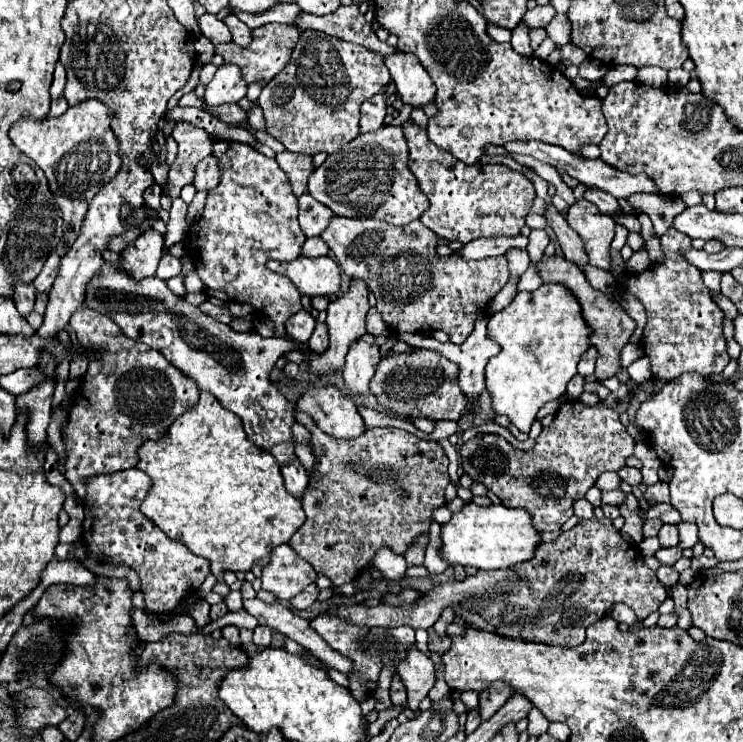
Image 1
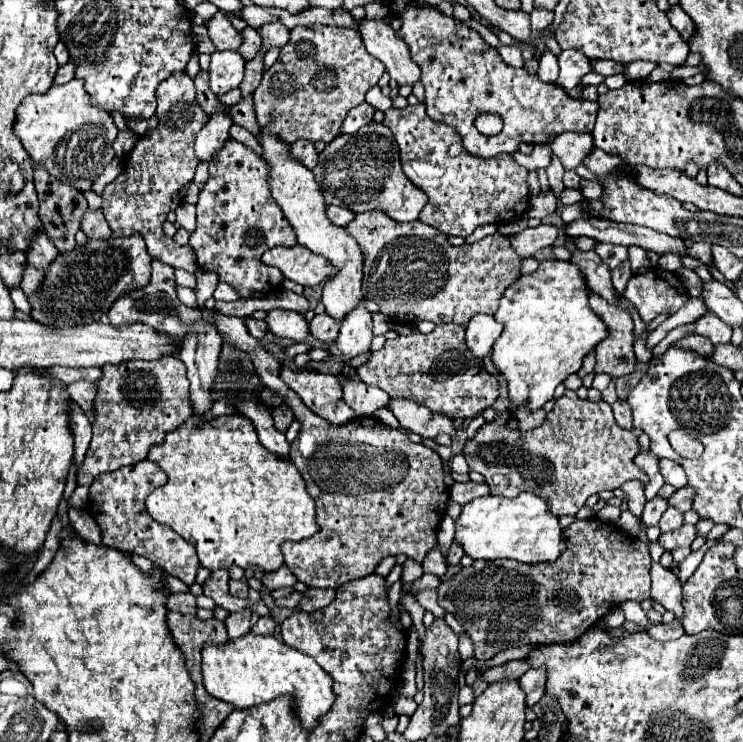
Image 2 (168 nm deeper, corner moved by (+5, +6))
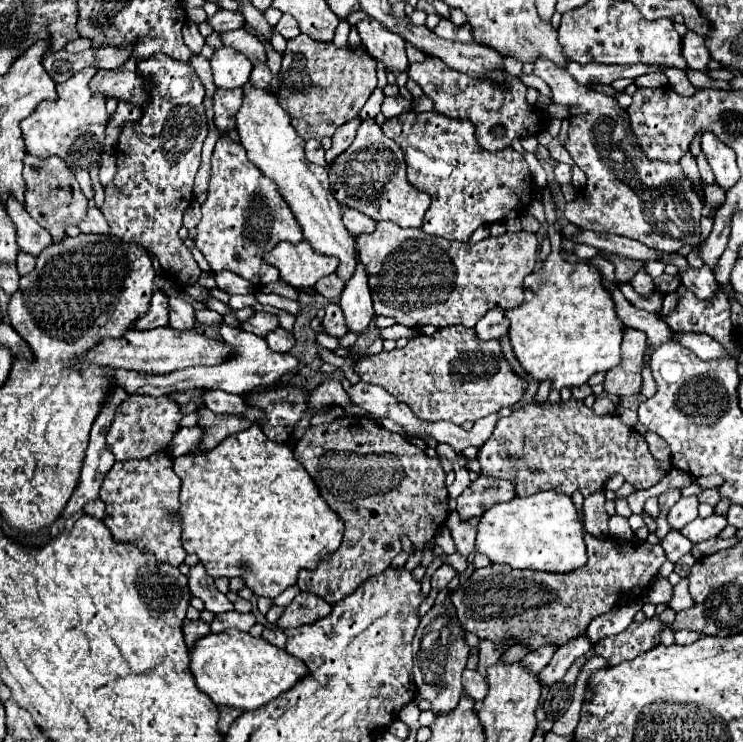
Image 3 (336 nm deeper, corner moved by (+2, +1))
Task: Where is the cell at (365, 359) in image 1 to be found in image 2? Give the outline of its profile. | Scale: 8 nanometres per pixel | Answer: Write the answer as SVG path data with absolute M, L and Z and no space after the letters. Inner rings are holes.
M361 298L359 304L343 318L341 332L337 338L337 346L343 352L343 356L359 356L369 352L373 334L371 334L371 312L365 306L365 300Z

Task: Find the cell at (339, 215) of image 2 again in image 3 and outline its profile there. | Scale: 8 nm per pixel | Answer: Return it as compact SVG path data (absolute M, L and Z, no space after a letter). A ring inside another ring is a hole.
M344 209L344 225L352 235L360 235L360 233L372 233L376 223L356 209Z

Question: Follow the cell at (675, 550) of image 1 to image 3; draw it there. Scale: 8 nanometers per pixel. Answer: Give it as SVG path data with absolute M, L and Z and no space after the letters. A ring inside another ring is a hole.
M710 515L708 519L696 517L692 523L688 523L680 533L690 539L692 543L702 543L706 539L716 537L726 527L726 515Z

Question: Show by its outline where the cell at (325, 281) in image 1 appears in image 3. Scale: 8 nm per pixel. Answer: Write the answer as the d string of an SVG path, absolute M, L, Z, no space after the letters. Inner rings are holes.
M284 241L272 251L264 253L266 263L280 271L280 279L292 287L314 287L322 277L338 267L338 259L318 255L306 241L296 245Z

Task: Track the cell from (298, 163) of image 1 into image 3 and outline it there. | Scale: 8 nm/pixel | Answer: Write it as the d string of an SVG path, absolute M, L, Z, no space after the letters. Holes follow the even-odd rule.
M316 139L306 141L306 159L316 165L322 165L322 167L326 165L326 157L324 157L324 149L322 149L320 141L316 141Z

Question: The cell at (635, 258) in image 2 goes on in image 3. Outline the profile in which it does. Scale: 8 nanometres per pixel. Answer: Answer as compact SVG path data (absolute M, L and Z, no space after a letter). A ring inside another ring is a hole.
M644 267L634 275L634 279L632 279L630 283L632 283L632 287L634 287L638 293L642 293L642 295L650 295L650 293L654 291L654 279L644 271Z

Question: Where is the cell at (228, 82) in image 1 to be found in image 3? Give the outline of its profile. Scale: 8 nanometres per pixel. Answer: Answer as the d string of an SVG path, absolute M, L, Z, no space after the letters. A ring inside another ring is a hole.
M220 47L214 51L212 59L212 73L214 73L214 83L218 89L234 89L242 87L252 71L252 63L246 55L242 55L236 49Z

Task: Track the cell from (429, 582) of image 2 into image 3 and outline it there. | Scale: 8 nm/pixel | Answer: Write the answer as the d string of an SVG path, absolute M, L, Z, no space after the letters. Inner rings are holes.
M450 565L438 567L438 569L434 571L434 575L432 575L432 589L436 589L436 591L446 589L446 585L448 585L454 577L456 577L454 567L450 567Z

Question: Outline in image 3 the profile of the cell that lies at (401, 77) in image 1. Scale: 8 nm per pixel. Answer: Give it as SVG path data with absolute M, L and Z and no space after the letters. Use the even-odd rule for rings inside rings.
M364 19L356 25L360 39L368 53L384 65L394 77L402 71L408 69L408 59L406 59L406 49L404 49L404 39L388 27L382 27L382 23L374 19Z

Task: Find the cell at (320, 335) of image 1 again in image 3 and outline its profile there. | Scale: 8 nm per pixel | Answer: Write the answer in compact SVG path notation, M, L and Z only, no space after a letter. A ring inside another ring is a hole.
M326 305L326 315L322 319L322 327L328 335L332 337L342 337L346 335L346 323L344 323L344 315L342 309L338 305Z

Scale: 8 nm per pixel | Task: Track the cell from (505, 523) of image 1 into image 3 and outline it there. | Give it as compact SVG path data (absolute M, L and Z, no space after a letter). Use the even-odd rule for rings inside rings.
M542 491L490 507L490 511L486 511L478 523L476 553L486 555L492 563L510 565L512 569L568 573L586 563L582 531L584 525L574 509L572 499L564 493Z

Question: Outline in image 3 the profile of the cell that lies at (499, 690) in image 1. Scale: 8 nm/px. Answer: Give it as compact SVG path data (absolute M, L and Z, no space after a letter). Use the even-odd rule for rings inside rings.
M544 645L544 647L536 649L536 651L530 651L530 653L522 659L522 665L526 667L526 671L538 675L538 673L548 665L548 661L552 659L552 655L554 655L556 649L558 649L556 645Z

